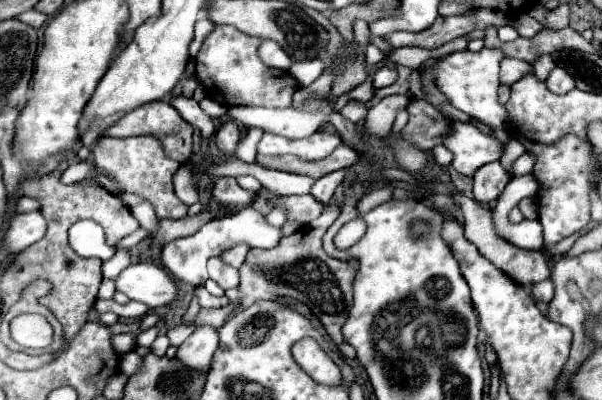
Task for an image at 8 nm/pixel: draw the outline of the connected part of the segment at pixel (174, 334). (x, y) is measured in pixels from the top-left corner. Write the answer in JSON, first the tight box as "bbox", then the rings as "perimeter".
{"bbox":[166,325,194,347],"perimeter":[[[178,325],[178,327],[170,329],[166,335],[168,335],[168,339],[170,339],[170,345],[180,347],[180,345],[184,343],[184,339],[186,339],[188,335],[192,335],[192,331],[194,331],[192,325]]]}

